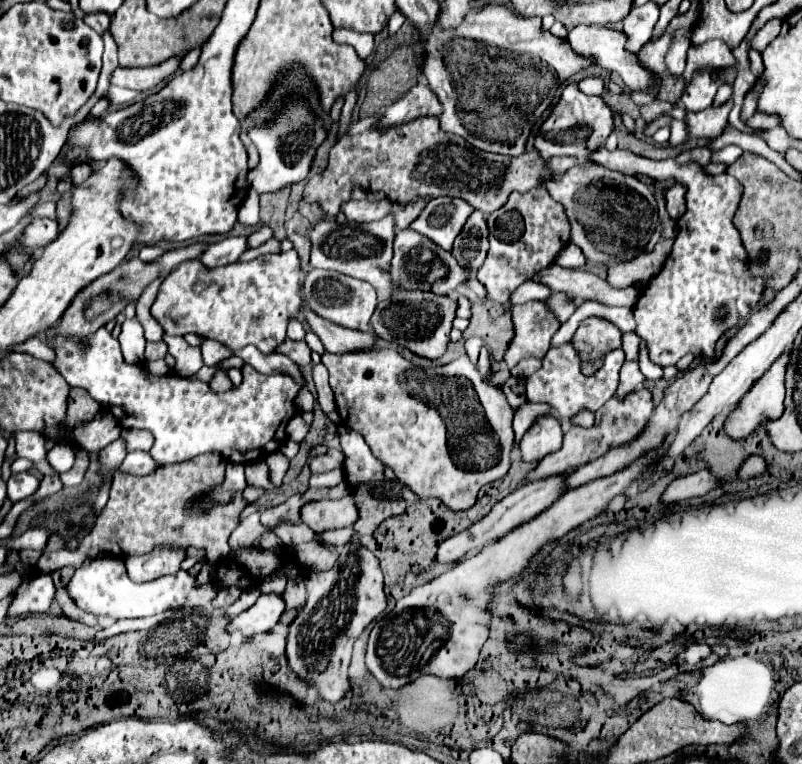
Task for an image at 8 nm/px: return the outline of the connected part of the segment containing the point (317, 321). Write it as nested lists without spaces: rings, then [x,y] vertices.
[[[303,302],[303,310],[307,310],[307,322],[311,330],[321,338],[327,352],[353,352],[353,348],[375,348],[375,336],[371,332],[355,332],[343,326],[337,326],[329,320],[313,314]]]

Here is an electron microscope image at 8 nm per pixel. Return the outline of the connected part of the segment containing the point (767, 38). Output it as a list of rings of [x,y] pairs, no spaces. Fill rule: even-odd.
[[[773,18],[769,20],[760,30],[755,34],[753,38],[753,48],[759,48],[763,50],[769,42],[772,42],[781,30],[783,20],[779,18]]]

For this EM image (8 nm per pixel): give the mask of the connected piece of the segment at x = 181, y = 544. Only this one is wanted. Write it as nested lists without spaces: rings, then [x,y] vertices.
[[[213,452],[201,454],[193,460],[177,462],[177,464],[159,464],[153,474],[135,476],[119,470],[113,473],[111,496],[107,506],[101,510],[97,524],[93,530],[81,540],[79,550],[57,550],[57,552],[43,552],[37,566],[45,572],[55,572],[63,566],[79,568],[85,556],[95,556],[97,552],[105,550],[115,556],[127,558],[135,554],[149,554],[157,546],[167,548],[205,548],[209,562],[217,562],[229,556],[227,538],[239,524],[239,514],[245,508],[245,500],[241,496],[233,496],[227,506],[217,506],[209,510],[201,518],[191,518],[185,514],[183,506],[187,500],[197,496],[199,492],[211,488],[213,484],[221,482],[225,476],[227,460]]]

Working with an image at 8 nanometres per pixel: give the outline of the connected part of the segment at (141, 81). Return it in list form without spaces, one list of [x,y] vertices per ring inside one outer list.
[[[185,52],[181,56],[175,56],[175,60],[165,60],[161,64],[149,66],[149,68],[117,68],[111,76],[111,84],[123,86],[123,88],[133,88],[133,90],[149,90],[167,80],[169,76],[175,74],[179,64],[183,62]]]

